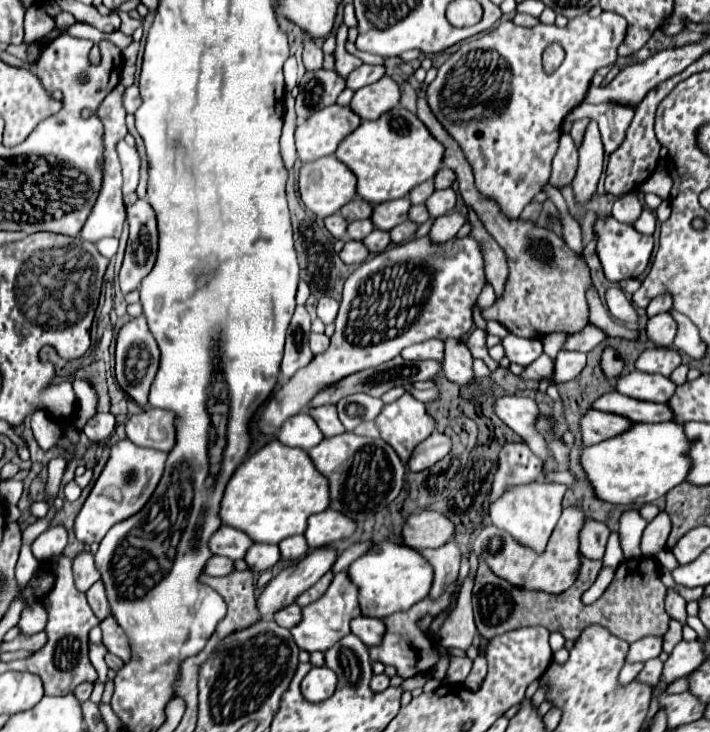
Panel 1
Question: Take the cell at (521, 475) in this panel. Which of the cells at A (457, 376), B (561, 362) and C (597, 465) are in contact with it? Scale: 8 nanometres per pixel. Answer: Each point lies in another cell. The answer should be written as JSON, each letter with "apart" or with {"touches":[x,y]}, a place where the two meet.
{"A":"apart","B":"apart","C":"apart"}

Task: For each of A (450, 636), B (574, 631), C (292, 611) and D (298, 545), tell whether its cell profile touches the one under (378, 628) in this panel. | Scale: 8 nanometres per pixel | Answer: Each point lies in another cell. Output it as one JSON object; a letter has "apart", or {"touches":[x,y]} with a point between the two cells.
{"A":"apart","B":"apart","C":"apart","D":"apart"}

